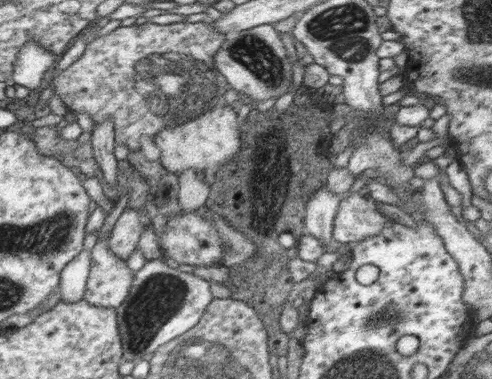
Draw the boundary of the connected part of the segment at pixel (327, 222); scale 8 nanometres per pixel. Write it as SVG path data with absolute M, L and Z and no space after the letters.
M325 185L305 204L304 233L321 240L325 251L333 252L337 249L337 241L332 238L332 229L340 200L341 196L331 192Z

